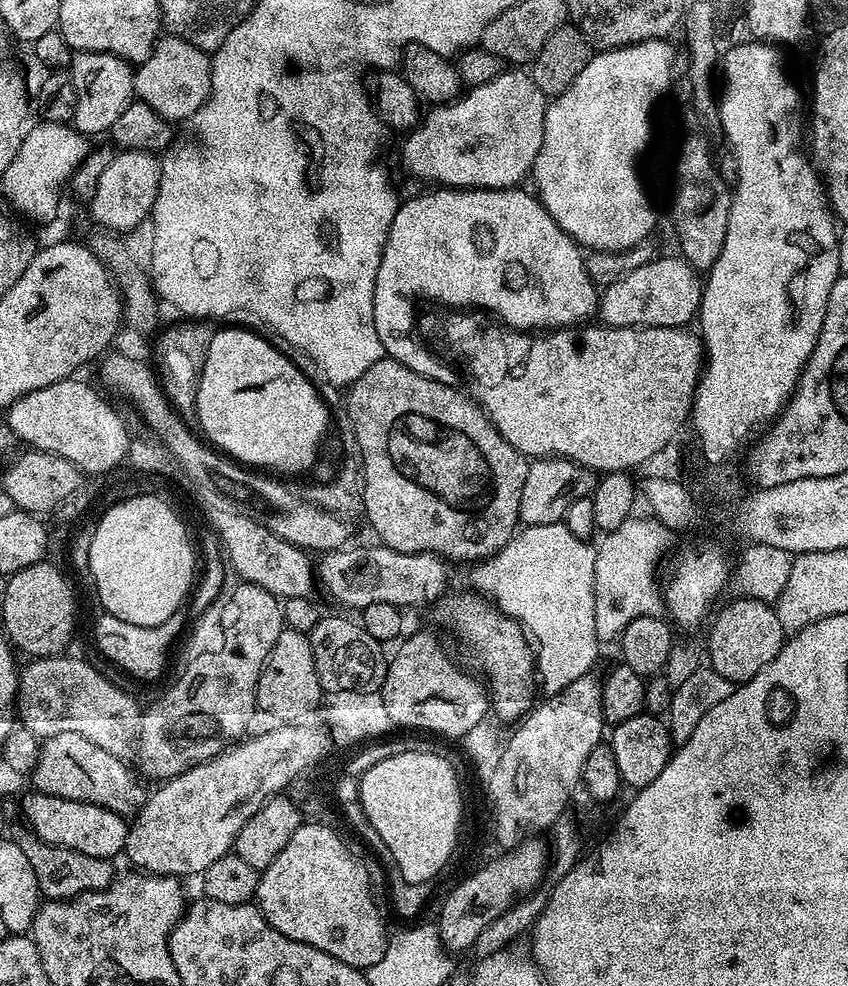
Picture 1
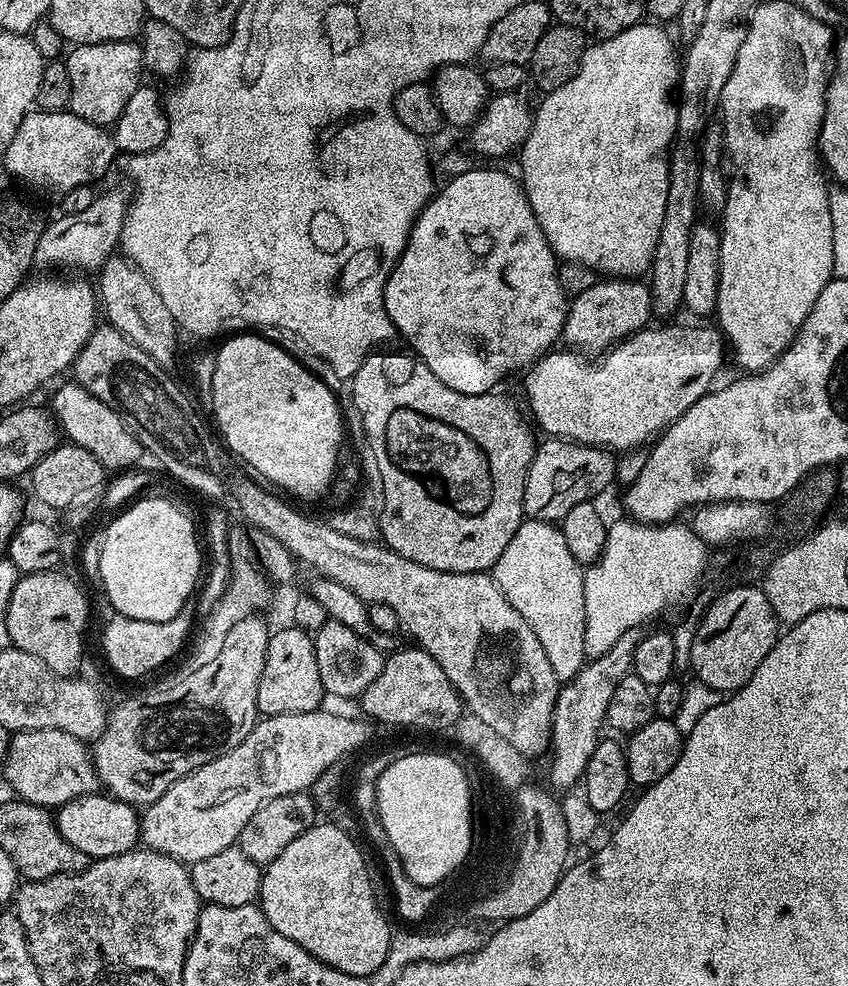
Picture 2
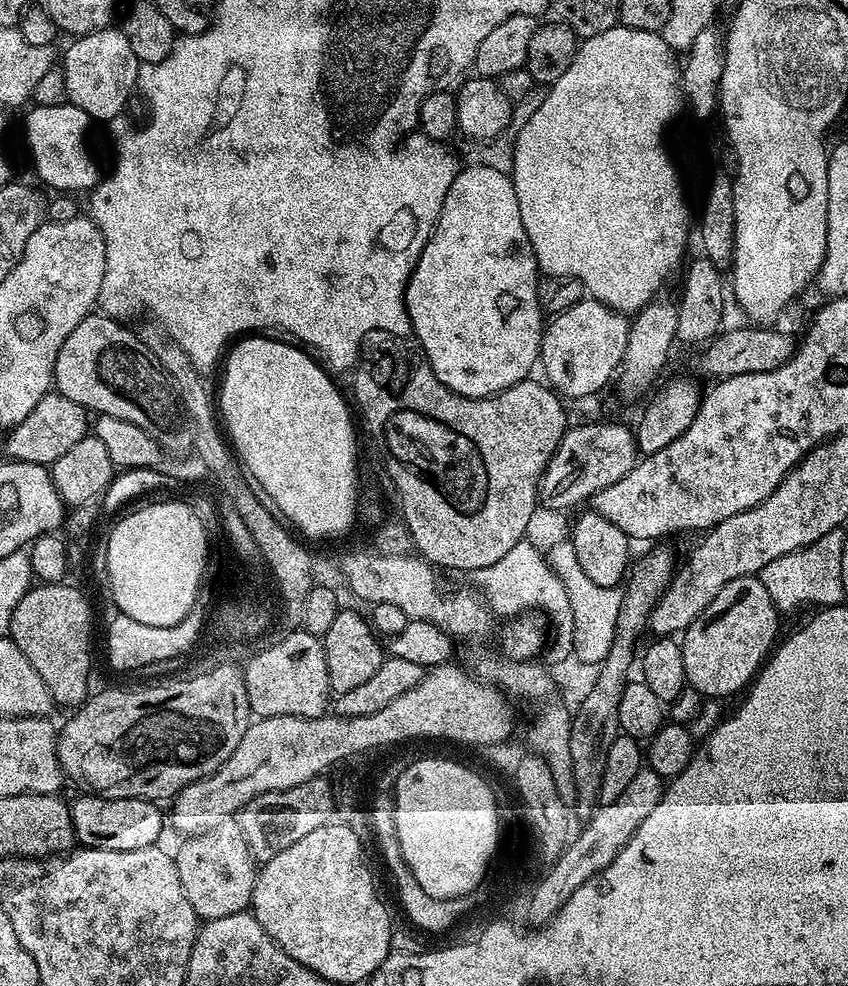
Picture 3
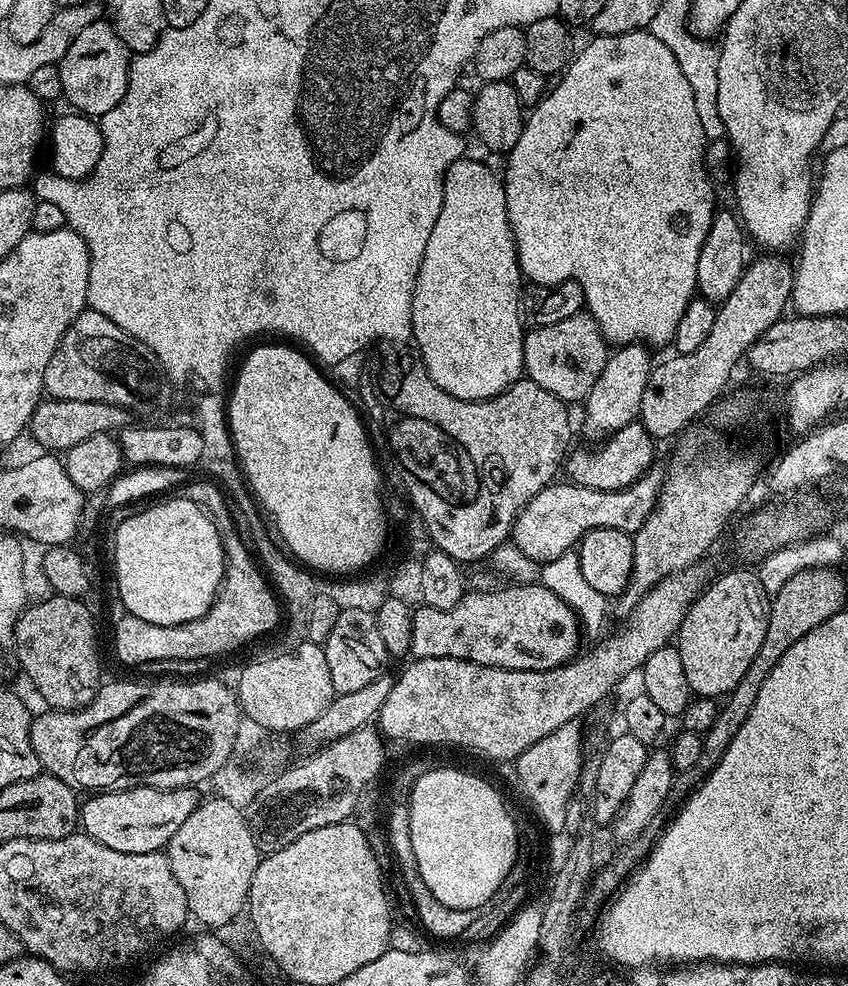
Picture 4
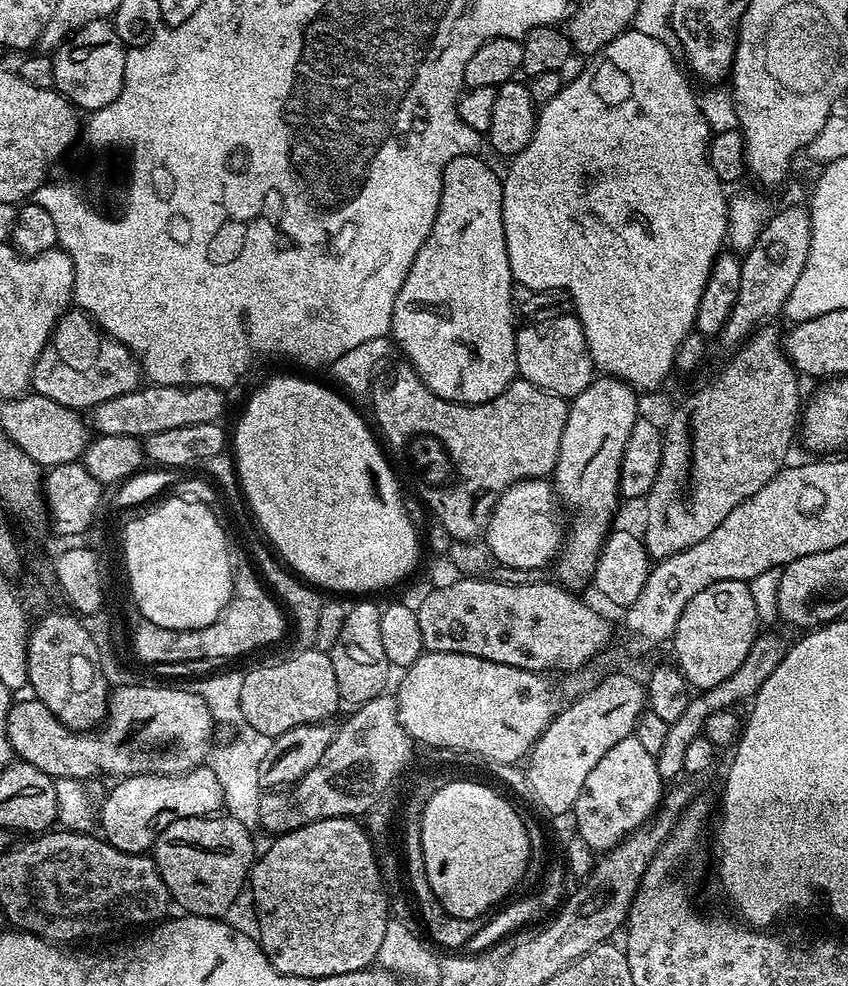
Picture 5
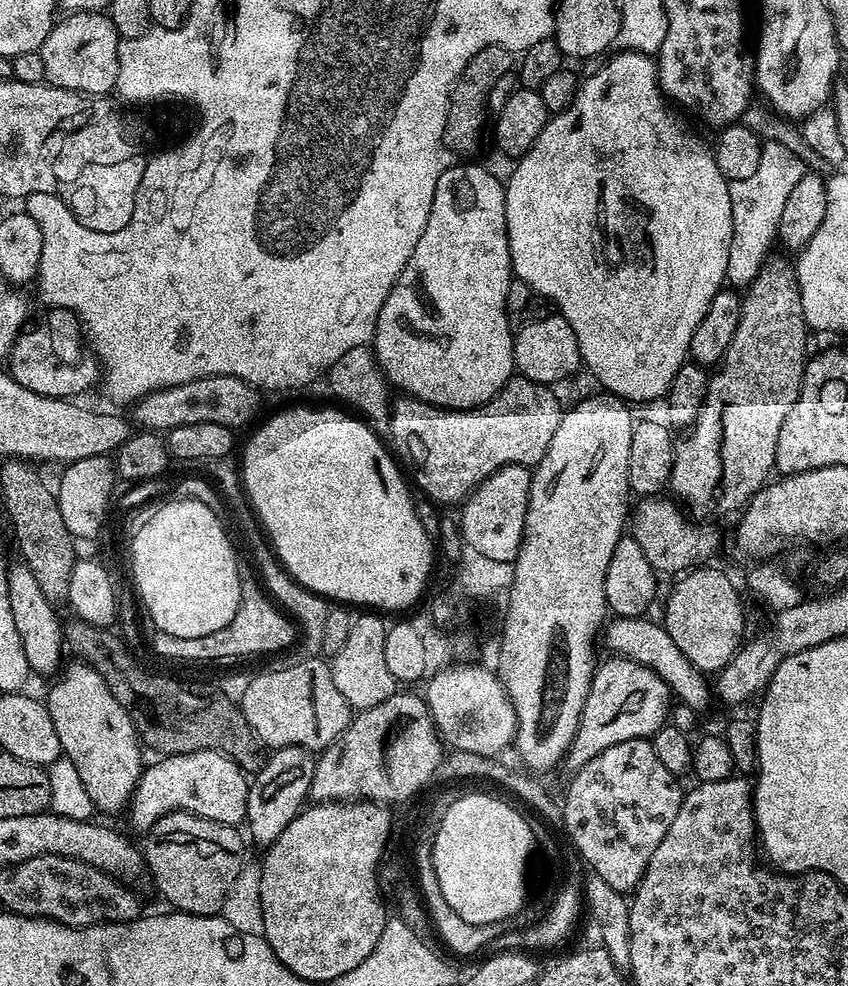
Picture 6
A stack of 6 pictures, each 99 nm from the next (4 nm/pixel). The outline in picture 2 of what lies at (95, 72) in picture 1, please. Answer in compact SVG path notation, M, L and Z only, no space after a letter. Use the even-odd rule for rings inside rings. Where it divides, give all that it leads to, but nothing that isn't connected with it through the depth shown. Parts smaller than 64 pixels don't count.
M136 40L78 44L67 53L66 63L70 70L72 95L68 108L78 118L99 126L112 126L119 121L126 102L142 85L140 75L146 72L143 50Z

